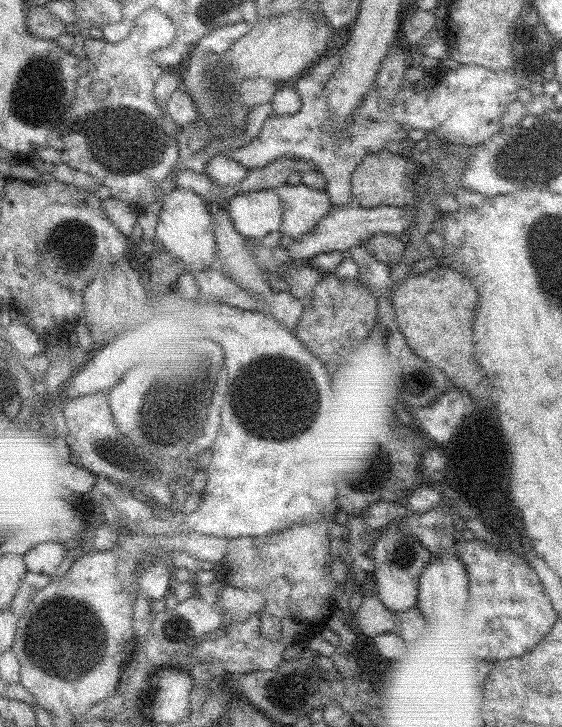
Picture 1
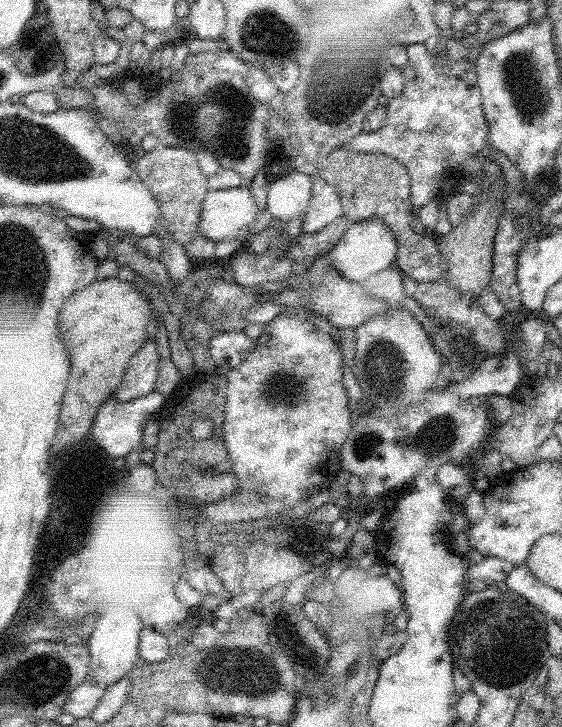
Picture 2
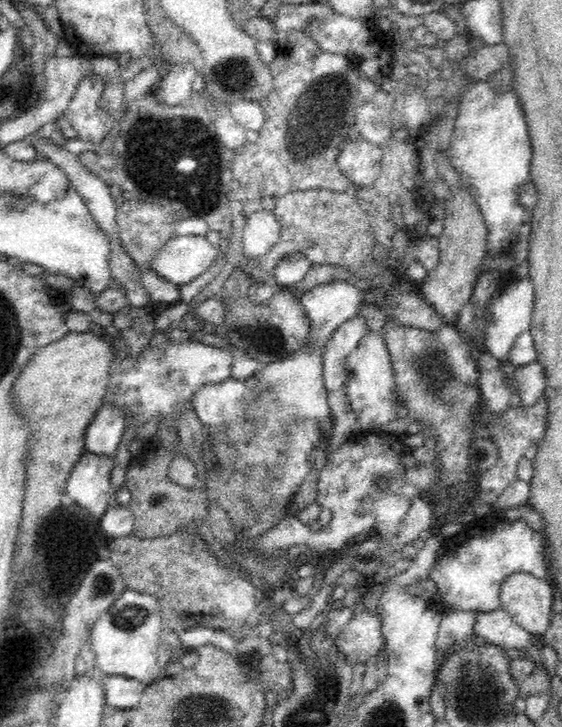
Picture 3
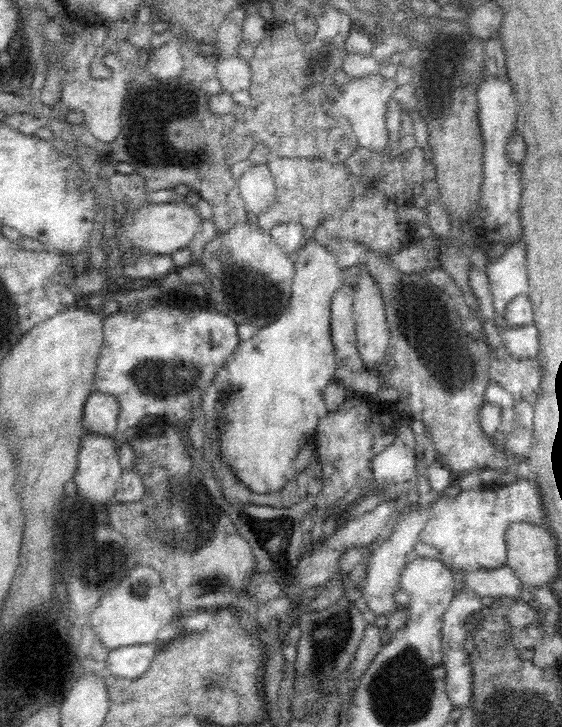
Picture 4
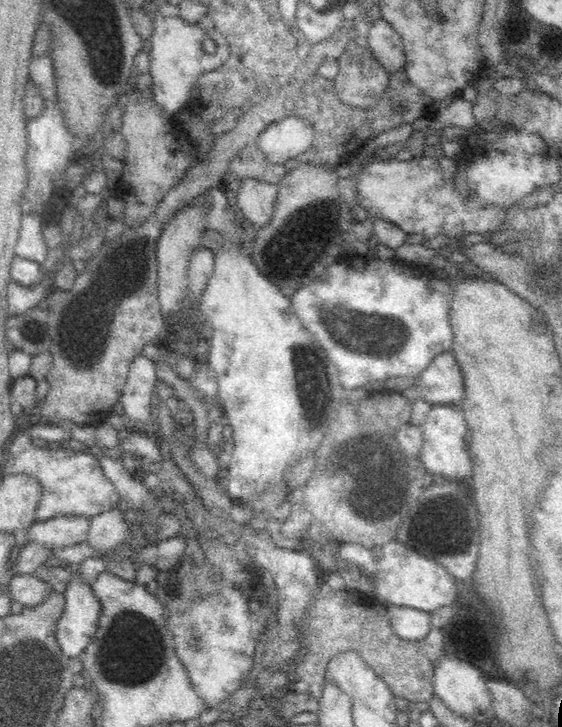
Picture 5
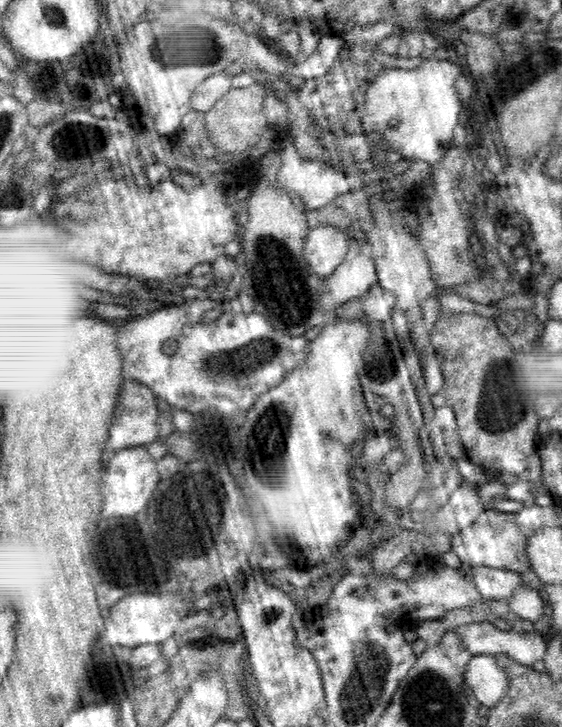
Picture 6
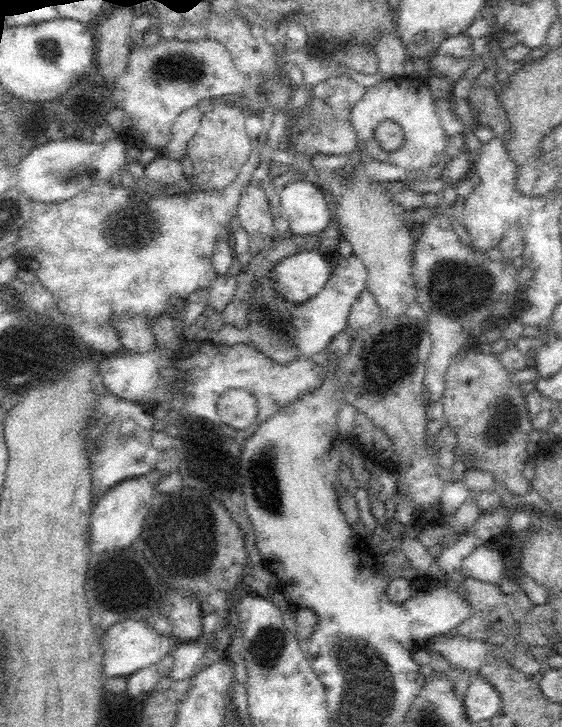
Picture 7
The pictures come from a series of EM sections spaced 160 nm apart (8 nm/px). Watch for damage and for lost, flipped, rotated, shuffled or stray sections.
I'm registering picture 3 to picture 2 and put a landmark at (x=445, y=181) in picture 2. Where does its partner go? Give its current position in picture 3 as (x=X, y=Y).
(x=417, y=229)

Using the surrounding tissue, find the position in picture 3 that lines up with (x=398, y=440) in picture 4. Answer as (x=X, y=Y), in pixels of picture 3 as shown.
(x=393, y=476)

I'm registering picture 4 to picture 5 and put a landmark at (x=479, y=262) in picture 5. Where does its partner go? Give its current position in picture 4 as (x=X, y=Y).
(x=62, y=298)

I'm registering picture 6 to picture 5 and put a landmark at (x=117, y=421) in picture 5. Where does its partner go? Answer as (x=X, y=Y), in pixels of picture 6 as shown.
(x=458, y=478)

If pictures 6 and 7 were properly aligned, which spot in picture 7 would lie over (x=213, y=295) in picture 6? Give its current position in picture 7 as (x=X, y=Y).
(x=204, y=322)

